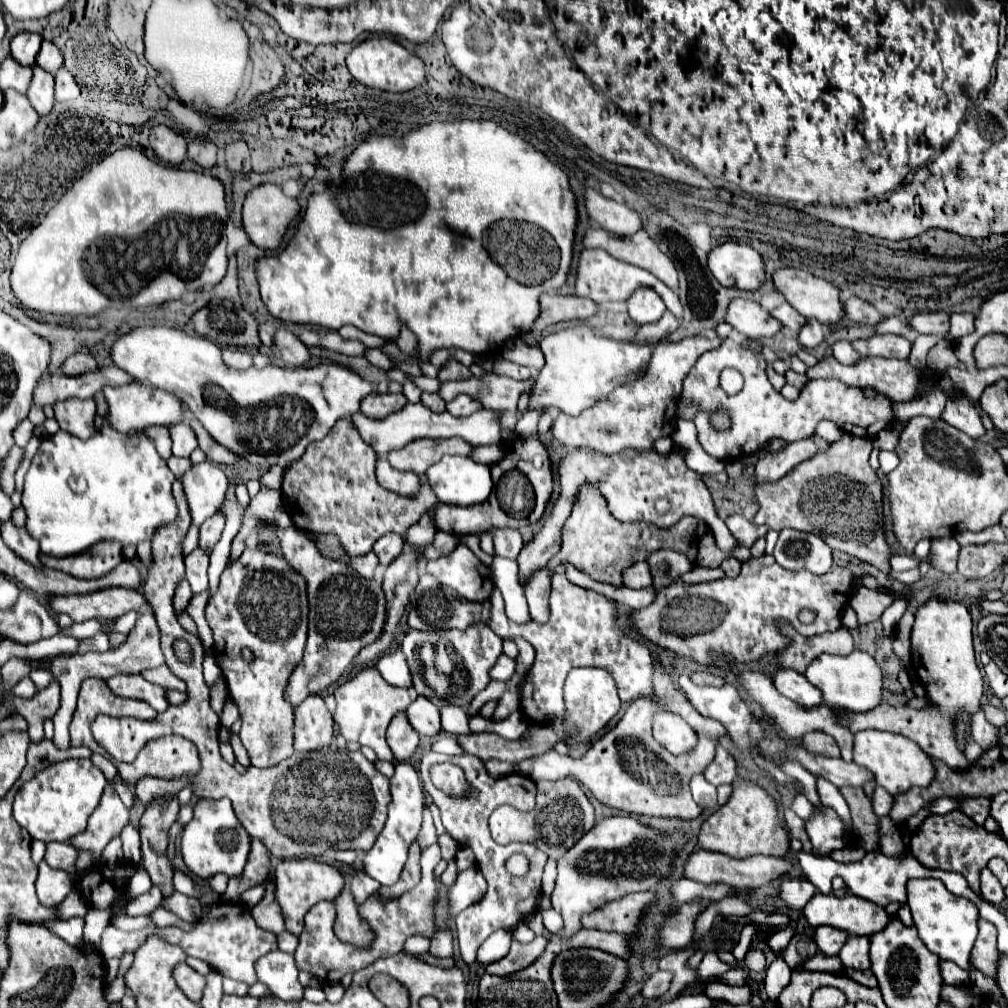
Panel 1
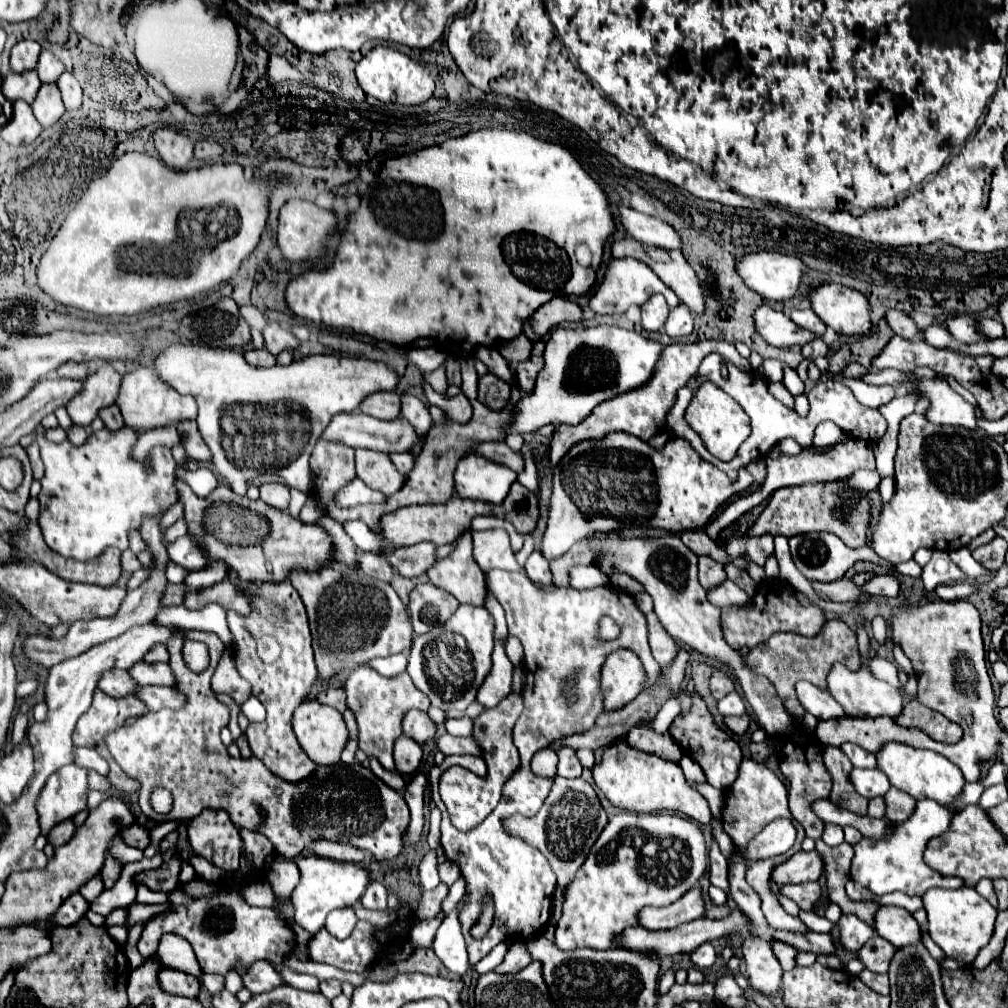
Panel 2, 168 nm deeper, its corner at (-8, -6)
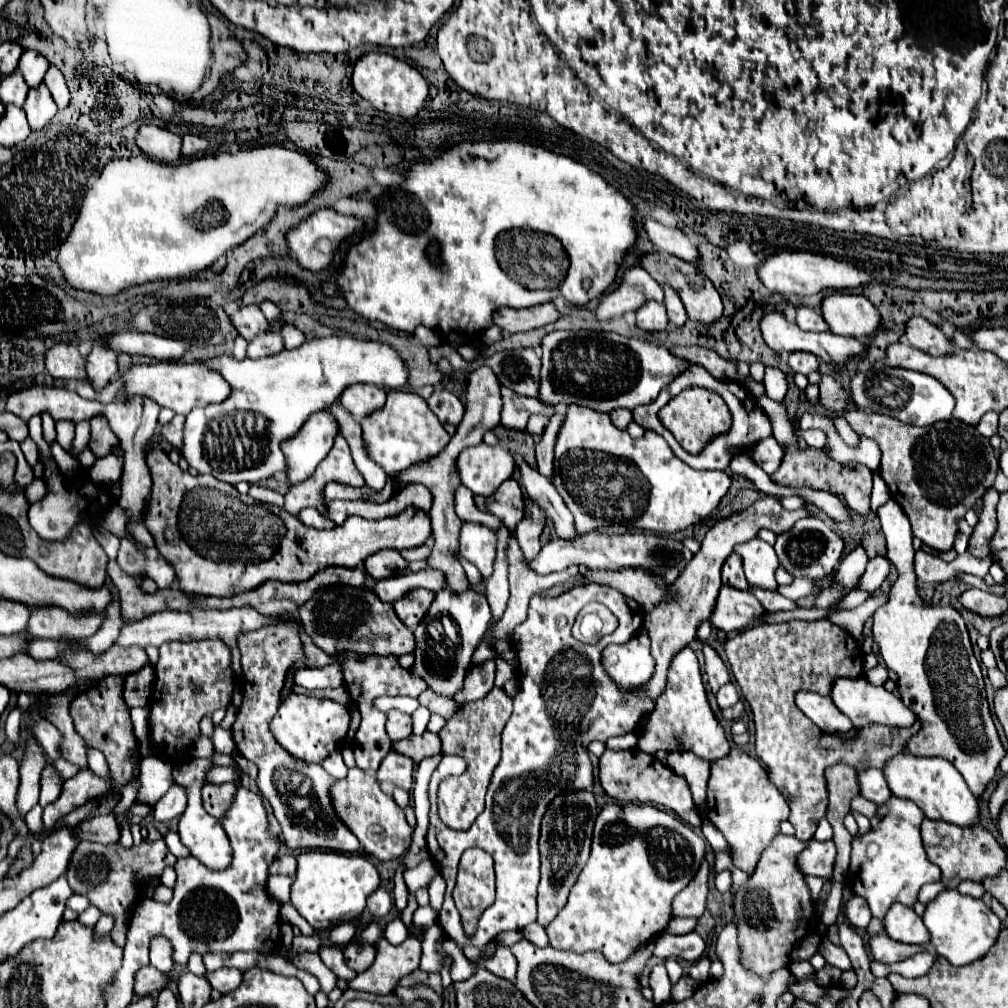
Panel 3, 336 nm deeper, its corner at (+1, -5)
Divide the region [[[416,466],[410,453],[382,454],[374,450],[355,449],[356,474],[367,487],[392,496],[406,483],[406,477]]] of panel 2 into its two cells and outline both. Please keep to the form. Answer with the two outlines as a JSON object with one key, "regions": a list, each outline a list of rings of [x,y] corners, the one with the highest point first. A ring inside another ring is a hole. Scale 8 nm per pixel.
{"regions":[[[[356,448],[355,467],[358,478],[367,487],[383,491],[387,497],[398,492],[406,483],[406,476],[395,469],[388,454]]],[[[408,452],[388,454],[388,458],[391,459],[392,465],[395,465],[395,469],[406,477],[416,466],[416,458]]]]}

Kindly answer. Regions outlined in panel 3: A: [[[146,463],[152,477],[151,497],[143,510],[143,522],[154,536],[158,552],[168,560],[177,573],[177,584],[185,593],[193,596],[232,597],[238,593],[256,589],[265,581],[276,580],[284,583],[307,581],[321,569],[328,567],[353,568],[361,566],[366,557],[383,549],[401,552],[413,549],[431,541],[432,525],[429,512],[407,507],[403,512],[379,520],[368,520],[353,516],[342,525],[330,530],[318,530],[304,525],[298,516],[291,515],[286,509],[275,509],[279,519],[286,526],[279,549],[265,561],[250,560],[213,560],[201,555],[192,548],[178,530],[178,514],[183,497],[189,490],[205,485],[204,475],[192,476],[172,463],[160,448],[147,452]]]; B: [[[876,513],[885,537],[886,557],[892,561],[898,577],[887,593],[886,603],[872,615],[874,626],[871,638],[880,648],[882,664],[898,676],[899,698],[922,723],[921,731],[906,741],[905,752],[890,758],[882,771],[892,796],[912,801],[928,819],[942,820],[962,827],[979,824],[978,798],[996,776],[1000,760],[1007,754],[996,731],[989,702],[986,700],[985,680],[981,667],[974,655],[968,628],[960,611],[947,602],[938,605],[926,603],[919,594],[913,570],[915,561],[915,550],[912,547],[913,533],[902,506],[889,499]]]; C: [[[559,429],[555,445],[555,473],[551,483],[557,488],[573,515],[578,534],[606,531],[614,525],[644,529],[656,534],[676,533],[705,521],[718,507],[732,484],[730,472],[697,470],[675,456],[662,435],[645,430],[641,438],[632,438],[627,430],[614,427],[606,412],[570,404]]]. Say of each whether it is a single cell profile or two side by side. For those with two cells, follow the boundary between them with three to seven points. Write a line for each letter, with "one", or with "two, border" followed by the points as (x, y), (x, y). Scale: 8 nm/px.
A: one
B: two, border (905, 752), (942, 756), (959, 772), (969, 790), (977, 798)
C: one

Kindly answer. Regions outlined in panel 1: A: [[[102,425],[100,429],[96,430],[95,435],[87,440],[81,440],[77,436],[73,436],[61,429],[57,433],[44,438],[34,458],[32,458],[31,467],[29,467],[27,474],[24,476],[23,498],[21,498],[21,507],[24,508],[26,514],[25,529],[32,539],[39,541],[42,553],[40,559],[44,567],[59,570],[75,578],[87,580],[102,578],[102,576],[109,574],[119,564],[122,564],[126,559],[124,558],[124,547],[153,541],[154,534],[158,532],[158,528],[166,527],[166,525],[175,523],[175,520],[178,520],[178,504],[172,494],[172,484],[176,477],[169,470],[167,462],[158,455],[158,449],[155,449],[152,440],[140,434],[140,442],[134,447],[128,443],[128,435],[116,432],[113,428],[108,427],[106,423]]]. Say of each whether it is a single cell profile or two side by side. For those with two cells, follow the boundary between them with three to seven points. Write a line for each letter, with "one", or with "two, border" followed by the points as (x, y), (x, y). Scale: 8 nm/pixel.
A: two, border (124, 546), (116, 540), (104, 539), (72, 555), (64, 557), (42, 555)

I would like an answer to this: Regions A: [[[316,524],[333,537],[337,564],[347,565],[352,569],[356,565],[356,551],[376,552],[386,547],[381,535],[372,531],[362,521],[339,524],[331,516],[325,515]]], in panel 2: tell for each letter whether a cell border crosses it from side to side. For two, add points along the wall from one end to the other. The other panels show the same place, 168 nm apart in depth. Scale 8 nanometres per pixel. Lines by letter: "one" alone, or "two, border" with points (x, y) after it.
A: two, border (342, 524), (342, 529), (358, 550)

